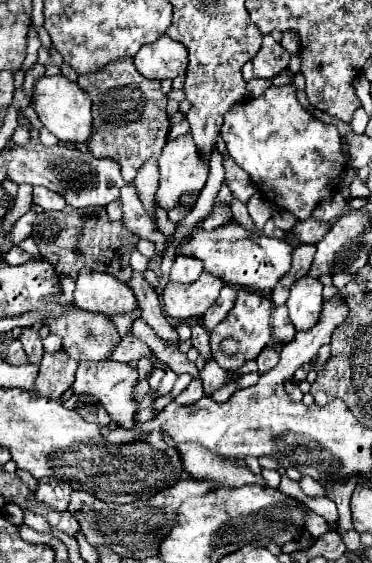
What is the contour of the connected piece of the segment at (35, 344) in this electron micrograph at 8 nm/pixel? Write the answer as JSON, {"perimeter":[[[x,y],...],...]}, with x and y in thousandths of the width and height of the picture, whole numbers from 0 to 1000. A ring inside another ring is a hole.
{"perimeter":[[[65,583],[59,597],[54,597],[54,607],[65,611],[65,622],[75,629],[75,643],[91,647],[91,650],[108,650],[108,636],[118,629],[118,622],[113,622],[113,604],[108,604],[102,590]]]}

